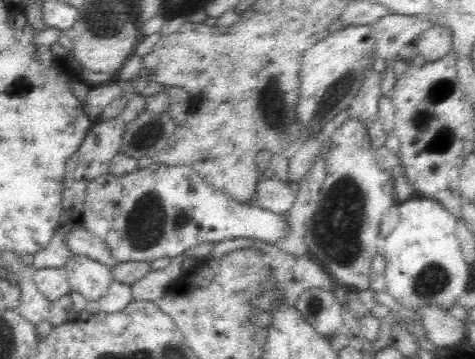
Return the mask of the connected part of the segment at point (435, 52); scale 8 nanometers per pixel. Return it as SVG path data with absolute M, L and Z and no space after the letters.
M435 25L417 37L413 44L418 55L423 56L427 62L433 62L451 53L453 39L447 28Z

